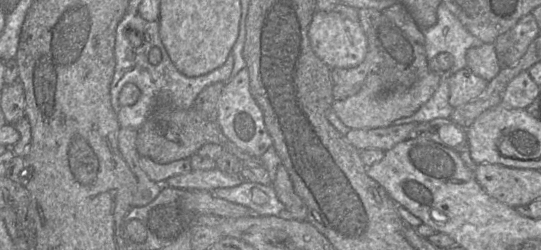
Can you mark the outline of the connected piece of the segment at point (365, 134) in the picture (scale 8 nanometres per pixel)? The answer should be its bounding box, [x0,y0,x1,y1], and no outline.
[345,122,419,151]

